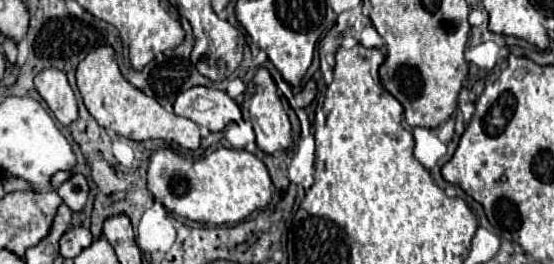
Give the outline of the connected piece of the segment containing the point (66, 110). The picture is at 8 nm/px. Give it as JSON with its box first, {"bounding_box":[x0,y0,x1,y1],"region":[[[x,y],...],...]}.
{"bounding_box":[35,69,77,127],"region":[[[45,69],[35,77],[35,89],[57,121],[69,127],[77,119],[77,101],[67,77],[59,69]]]}

